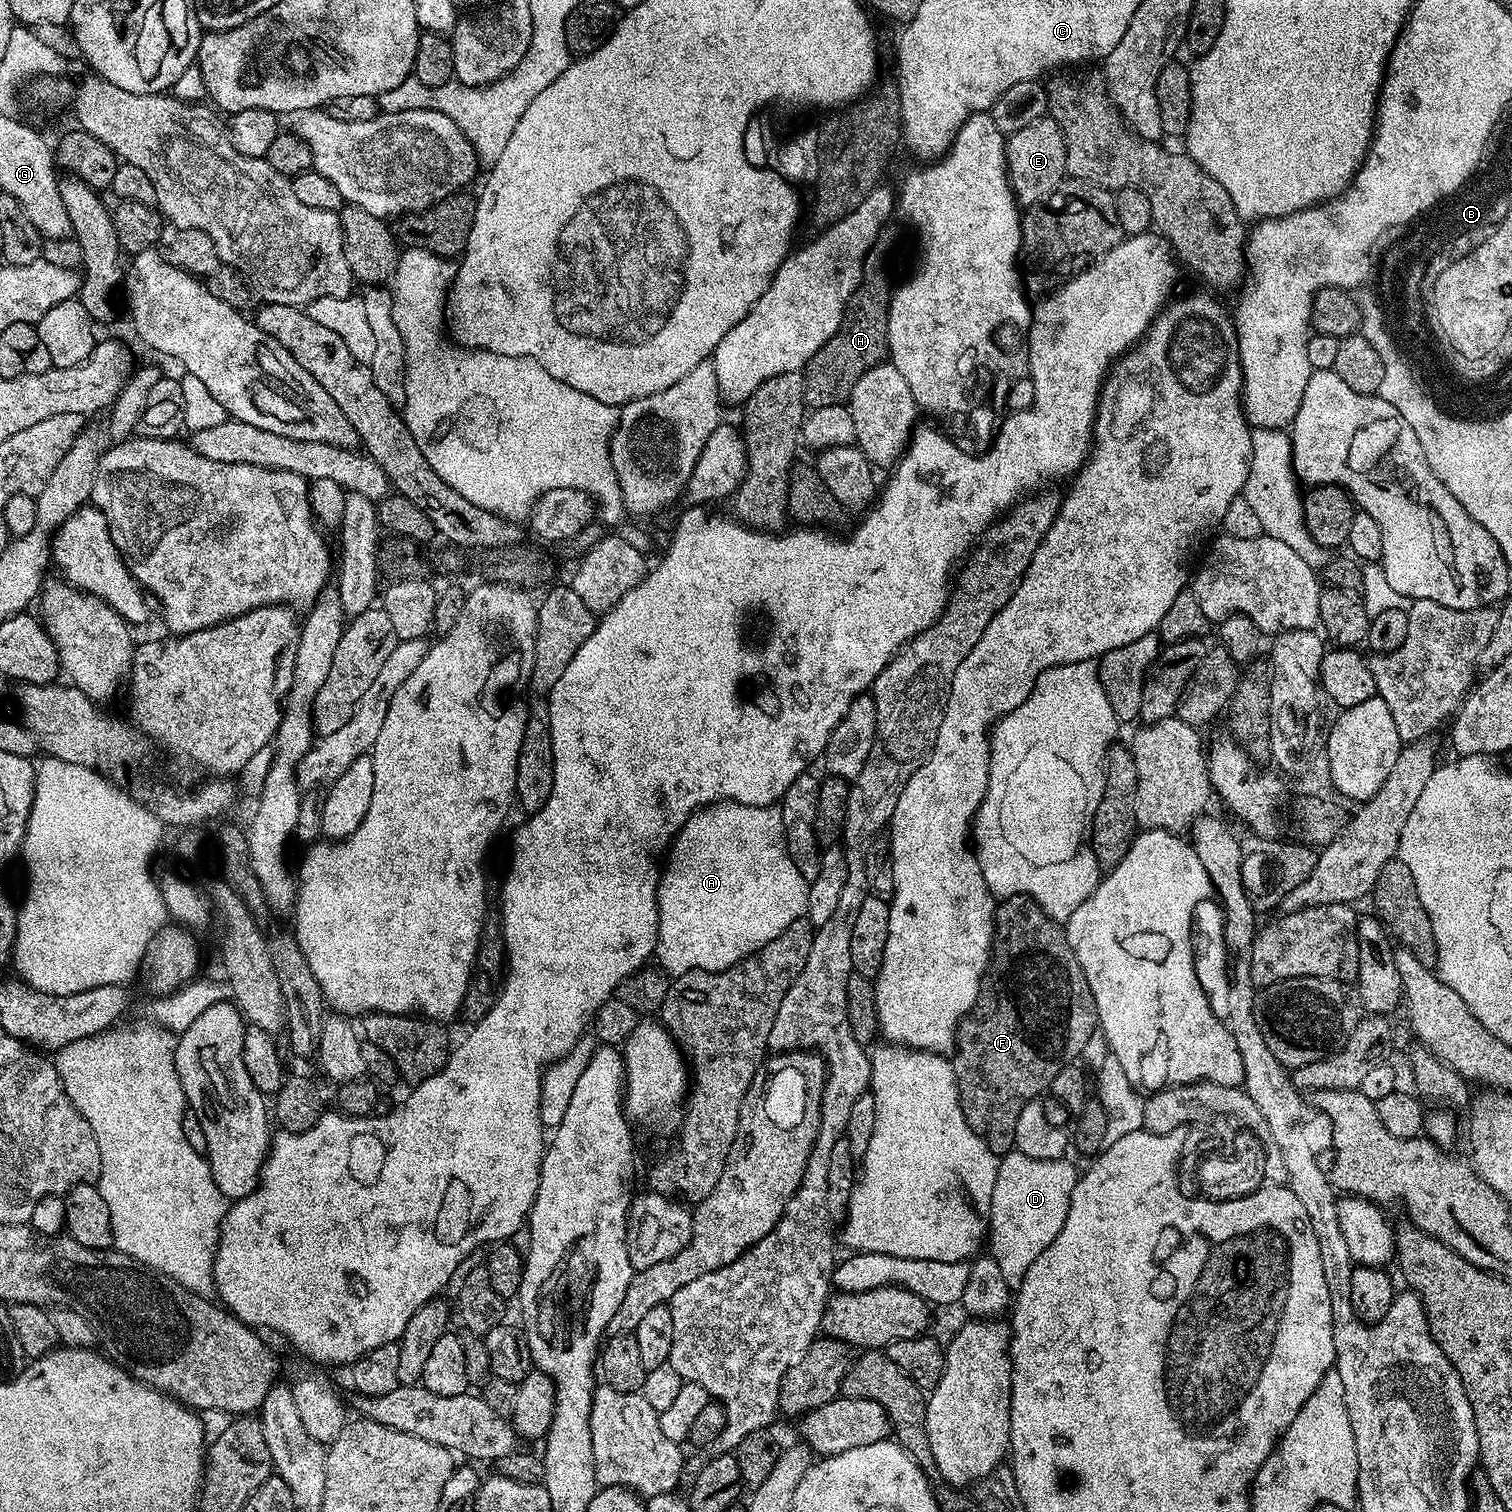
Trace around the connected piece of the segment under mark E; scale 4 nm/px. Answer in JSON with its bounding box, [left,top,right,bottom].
[1006,116,1066,206]

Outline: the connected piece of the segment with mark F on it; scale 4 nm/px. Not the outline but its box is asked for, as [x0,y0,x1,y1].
[950,896,1098,1158]

